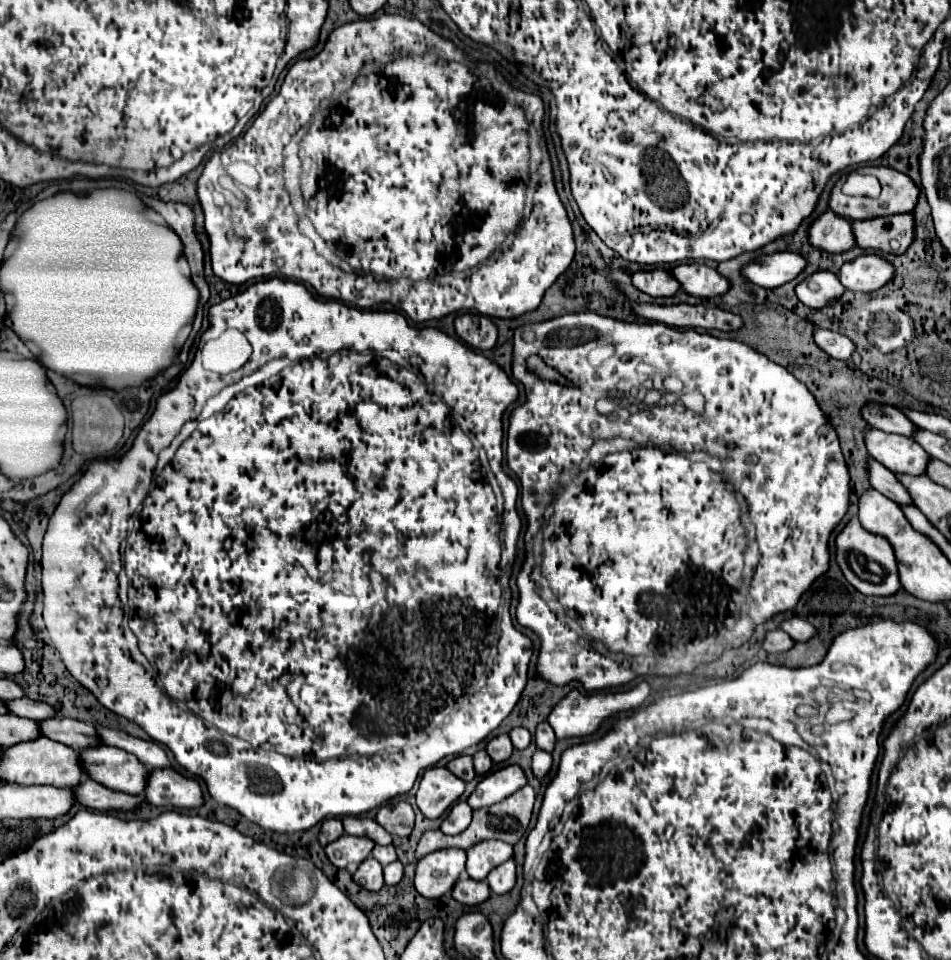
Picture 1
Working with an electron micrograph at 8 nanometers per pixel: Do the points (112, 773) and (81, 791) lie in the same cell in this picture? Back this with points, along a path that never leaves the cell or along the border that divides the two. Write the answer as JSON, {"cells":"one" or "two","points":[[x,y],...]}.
{"cells":"two","points":[[84,777],[98,781],[102,786],[116,792],[131,795],[143,794]]}

